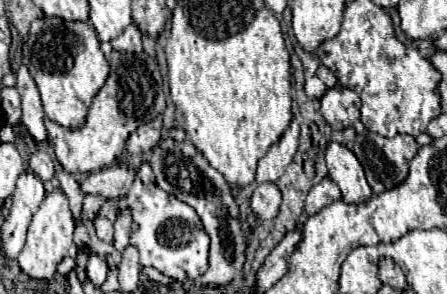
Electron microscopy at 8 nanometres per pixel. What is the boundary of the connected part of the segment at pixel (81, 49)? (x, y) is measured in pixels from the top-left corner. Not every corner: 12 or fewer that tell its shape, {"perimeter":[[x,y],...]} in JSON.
{"perimeter":[[87,22],[31,24],[45,116],[79,128],[109,64]]}

